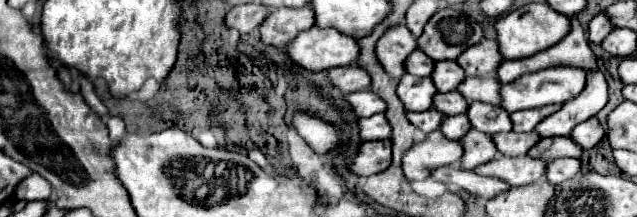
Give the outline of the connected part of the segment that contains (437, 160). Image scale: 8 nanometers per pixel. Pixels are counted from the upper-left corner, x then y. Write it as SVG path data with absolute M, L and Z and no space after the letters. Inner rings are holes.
M432 131L402 157L402 171L408 181L422 181L434 167L458 163L460 157L462 145L458 141L446 139L440 131Z

